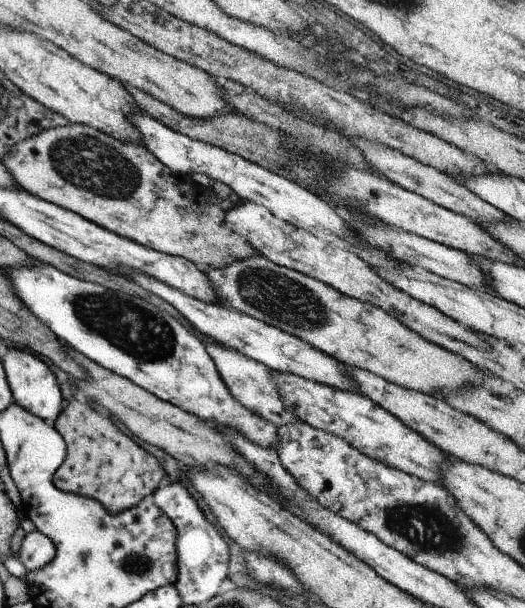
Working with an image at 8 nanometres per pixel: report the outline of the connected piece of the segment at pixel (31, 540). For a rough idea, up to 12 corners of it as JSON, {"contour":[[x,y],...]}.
{"contour":[[33,529],[16,556],[26,570],[54,556],[54,543]]}

